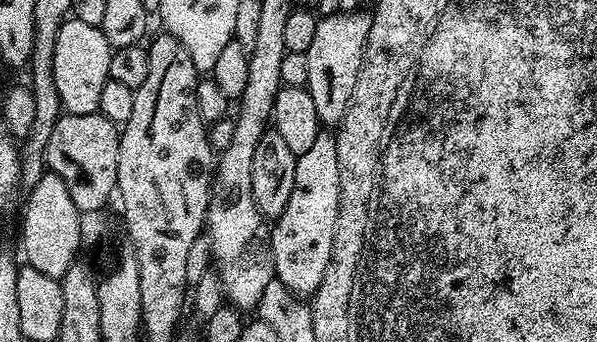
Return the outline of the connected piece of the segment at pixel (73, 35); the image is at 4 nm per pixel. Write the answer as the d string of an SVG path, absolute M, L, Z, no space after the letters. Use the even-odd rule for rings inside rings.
M73 17L60 25L60 34L56 37L56 53L52 57L52 73L56 77L56 93L60 93L65 114L92 115L97 112L100 93L110 78L111 50L101 27L87 25L85 21Z

